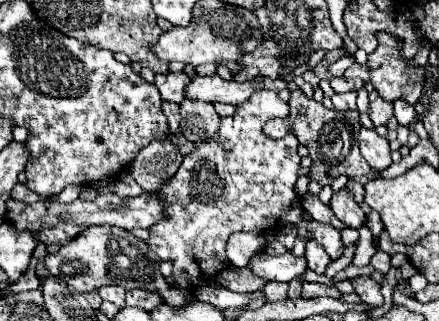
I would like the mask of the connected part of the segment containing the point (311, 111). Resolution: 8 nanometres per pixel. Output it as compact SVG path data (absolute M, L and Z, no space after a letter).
M296 90L292 92L292 98L290 98L290 116L284 122L286 122L286 128L292 130L298 136L300 144L304 144L310 152L310 158L312 158L310 178L312 180L320 182L322 186L328 186L338 176L362 178L370 174L372 168L360 156L360 150L358 150L358 134L362 130L358 110L342 112L336 108L326 108L314 98L308 98L302 90Z

